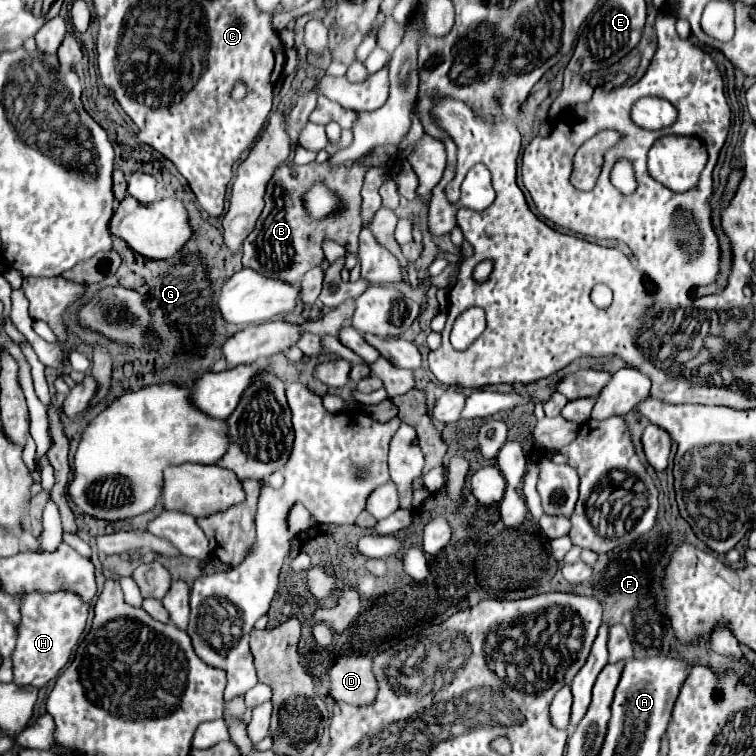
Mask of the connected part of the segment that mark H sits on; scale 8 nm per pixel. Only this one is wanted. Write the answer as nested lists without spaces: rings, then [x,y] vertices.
[[[68,590],[56,592],[28,592],[18,596],[20,606],[20,622],[18,622],[18,638],[12,652],[12,672],[14,684],[18,686],[34,686],[44,688],[50,680],[54,680],[60,670],[70,660],[72,648],[76,646],[80,634],[86,628],[90,604],[86,604],[78,594]]]

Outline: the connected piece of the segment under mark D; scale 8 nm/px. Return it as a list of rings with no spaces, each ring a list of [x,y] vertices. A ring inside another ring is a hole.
[[[342,656],[330,670],[330,696],[346,704],[368,706],[374,702],[378,684],[372,672],[372,658]]]

